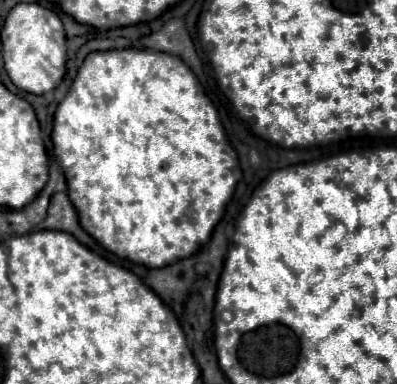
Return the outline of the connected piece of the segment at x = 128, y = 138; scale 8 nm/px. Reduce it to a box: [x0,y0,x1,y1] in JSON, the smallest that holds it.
[53,48,241,268]

